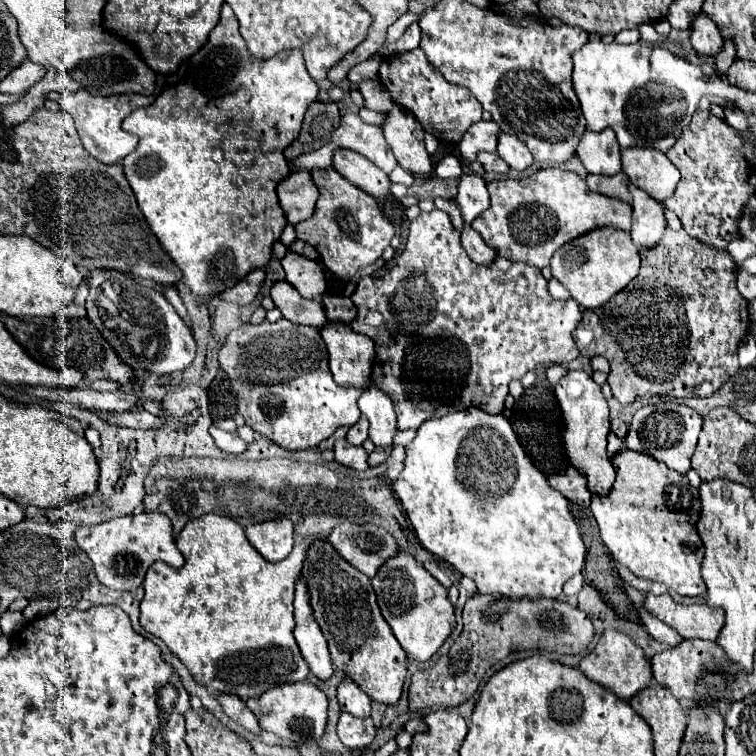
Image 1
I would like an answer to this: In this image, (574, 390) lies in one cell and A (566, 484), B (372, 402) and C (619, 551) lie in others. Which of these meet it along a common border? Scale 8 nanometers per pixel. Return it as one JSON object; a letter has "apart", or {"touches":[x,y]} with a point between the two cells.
{"A":{"touches":[582,473]},"B":"apart","C":{"touches":[613,482]}}

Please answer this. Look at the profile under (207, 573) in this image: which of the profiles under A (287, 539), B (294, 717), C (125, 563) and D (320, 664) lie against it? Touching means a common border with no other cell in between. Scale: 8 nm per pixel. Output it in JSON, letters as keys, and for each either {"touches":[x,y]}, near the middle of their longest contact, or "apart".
{"A":{"touches":[261,554]},"B":{"touches":[276,686]},"C":{"touches":[165,563]},"D":{"touches":[294,628]}}

